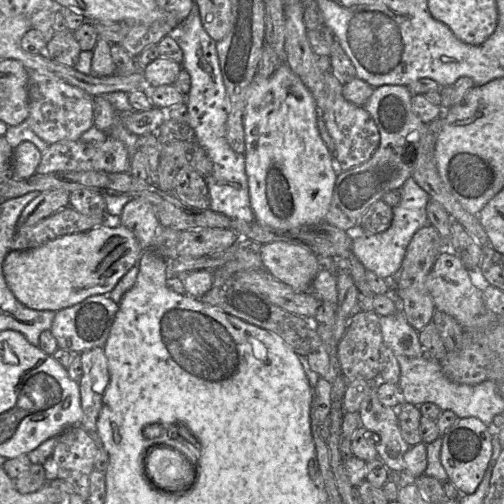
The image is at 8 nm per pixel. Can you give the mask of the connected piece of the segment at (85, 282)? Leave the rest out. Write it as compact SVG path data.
M99 225L89 231L72 233L30 249L10 250L3 262L5 280L15 297L29 308L61 309L88 297L104 295L135 265L142 249L131 230L123 225Z

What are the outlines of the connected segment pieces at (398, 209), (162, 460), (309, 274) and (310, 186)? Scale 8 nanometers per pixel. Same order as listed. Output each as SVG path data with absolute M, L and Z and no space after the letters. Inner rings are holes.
M413 177L408 178L399 190L401 192L401 200L393 207L393 220L386 231L372 234L364 231L361 226L345 231L353 240L353 254L363 264L365 269L386 280L389 284L389 291L391 289L395 290L395 292L396 281L394 282L393 279L396 278L401 268L409 243L420 228L429 225L427 205L431 199L429 194L417 184Z
M158 447L153 450L147 449L144 453L144 473L150 478L154 487L184 489L194 481L194 466L187 460L170 460L165 457L180 457L180 454Z
M288 242L262 244L263 268L297 292L309 292L320 271L317 255L308 247Z
M287 62L270 77L255 75L246 93L244 133L245 172L254 221L281 232L325 222L339 163L320 136L311 92Z

